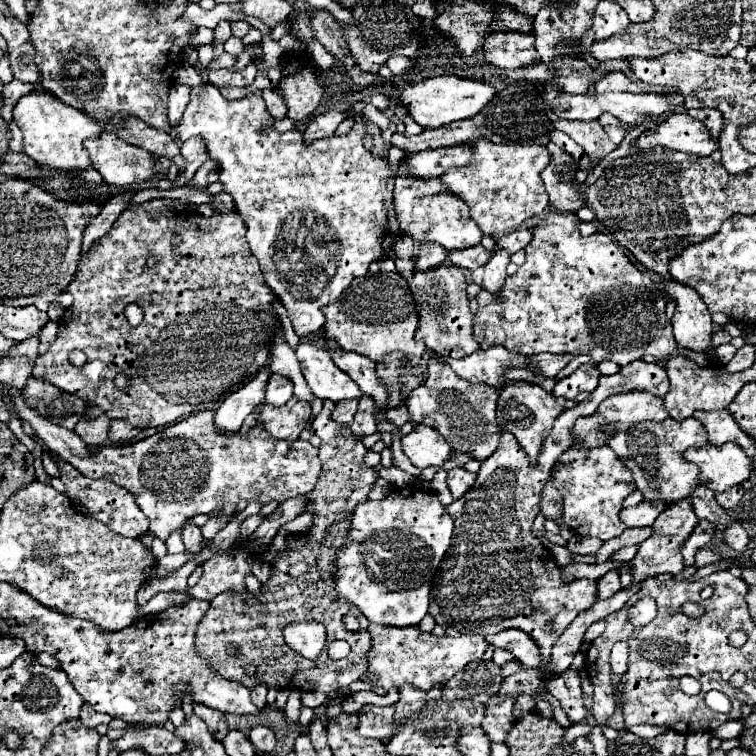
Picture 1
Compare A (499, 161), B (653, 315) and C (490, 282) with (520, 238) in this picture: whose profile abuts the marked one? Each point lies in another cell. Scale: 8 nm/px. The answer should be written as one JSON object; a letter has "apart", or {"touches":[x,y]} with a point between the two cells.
{"A":{"touches":[507,233]},"B":{"touches":[532,237]},"C":{"touches":[504,249]}}

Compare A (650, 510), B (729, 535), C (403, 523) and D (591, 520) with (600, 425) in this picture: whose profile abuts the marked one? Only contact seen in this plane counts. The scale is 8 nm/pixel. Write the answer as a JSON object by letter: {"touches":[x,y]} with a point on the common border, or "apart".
{"A":"apart","B":"apart","C":"apart","D":{"touches":[586,448]}}

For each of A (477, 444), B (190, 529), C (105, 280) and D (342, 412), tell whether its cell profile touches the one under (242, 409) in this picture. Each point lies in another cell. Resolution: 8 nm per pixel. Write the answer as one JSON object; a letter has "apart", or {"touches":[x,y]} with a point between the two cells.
{"A":"apart","B":"apart","C":{"touches":[240,388]},"D":"apart"}

